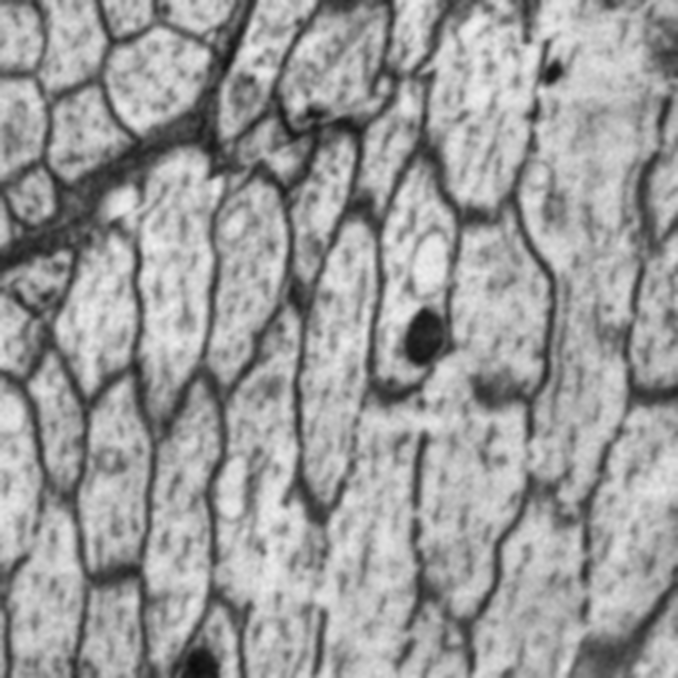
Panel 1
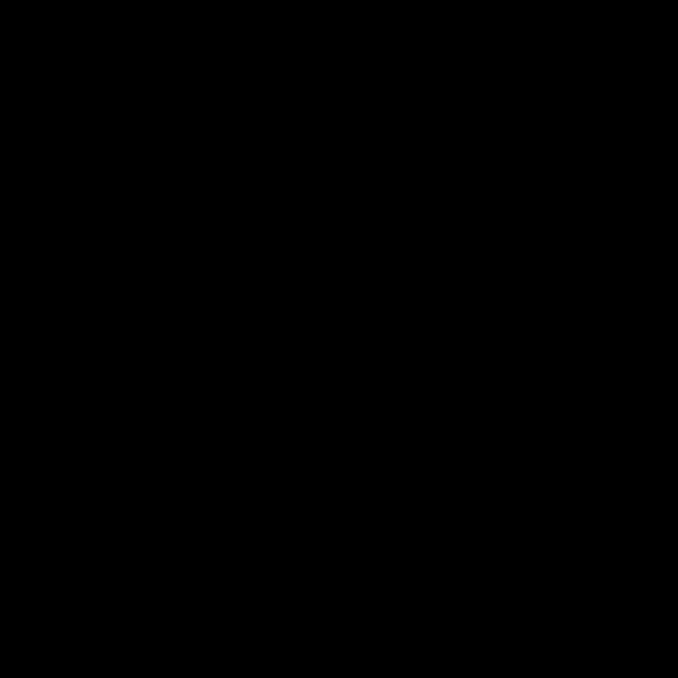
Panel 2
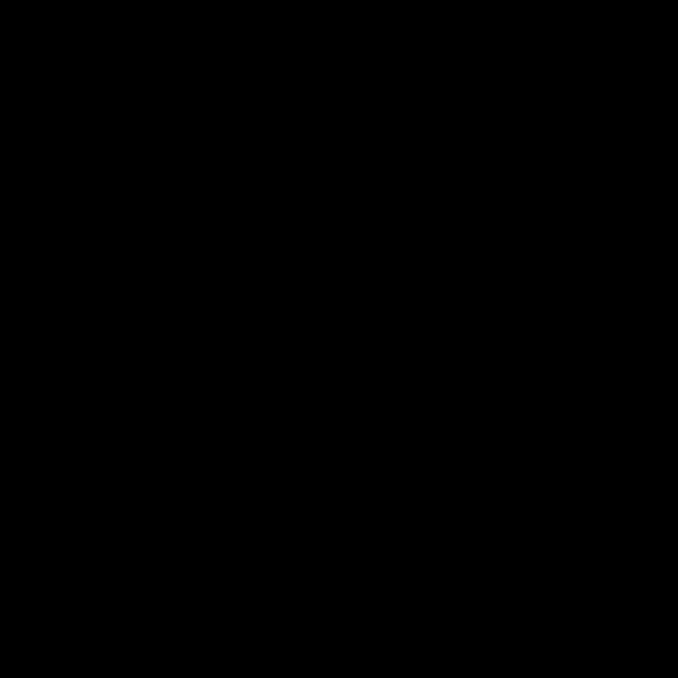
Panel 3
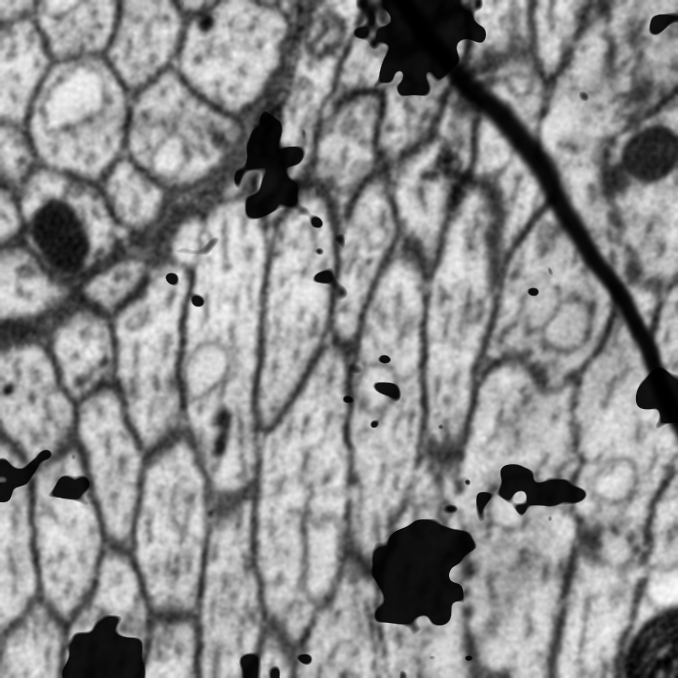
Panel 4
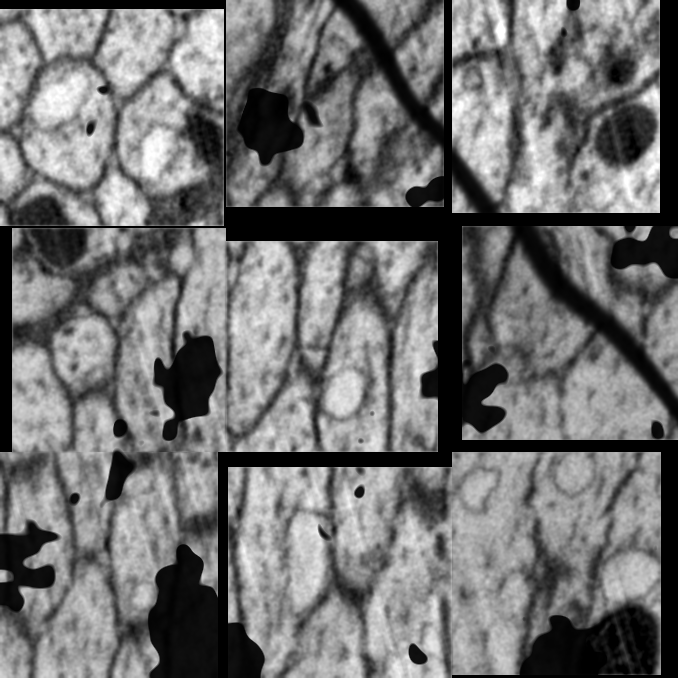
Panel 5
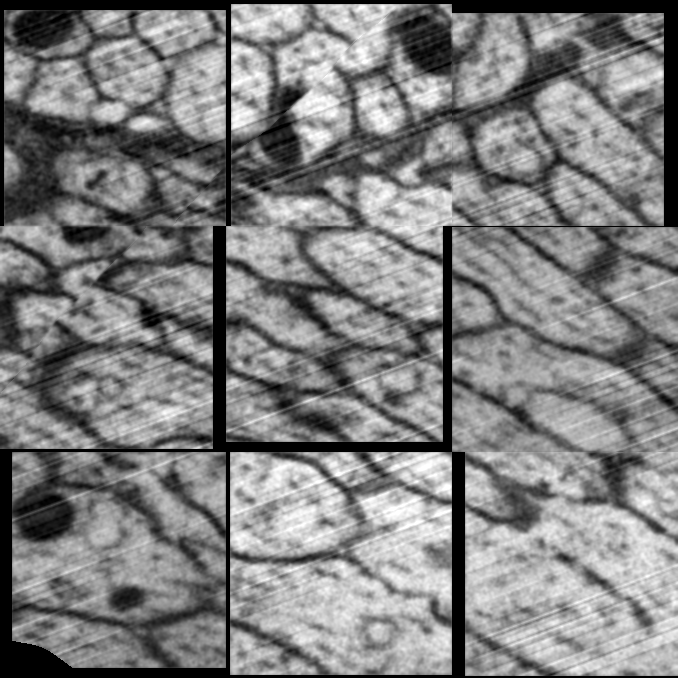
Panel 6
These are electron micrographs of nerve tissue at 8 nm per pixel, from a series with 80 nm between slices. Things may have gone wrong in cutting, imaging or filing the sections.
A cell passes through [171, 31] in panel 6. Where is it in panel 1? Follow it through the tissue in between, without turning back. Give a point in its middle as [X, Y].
[128, 0]

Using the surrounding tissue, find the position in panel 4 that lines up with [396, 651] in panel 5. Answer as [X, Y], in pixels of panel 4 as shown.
[410, 647]

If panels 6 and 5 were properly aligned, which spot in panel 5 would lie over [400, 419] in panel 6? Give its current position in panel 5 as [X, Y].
[384, 416]

